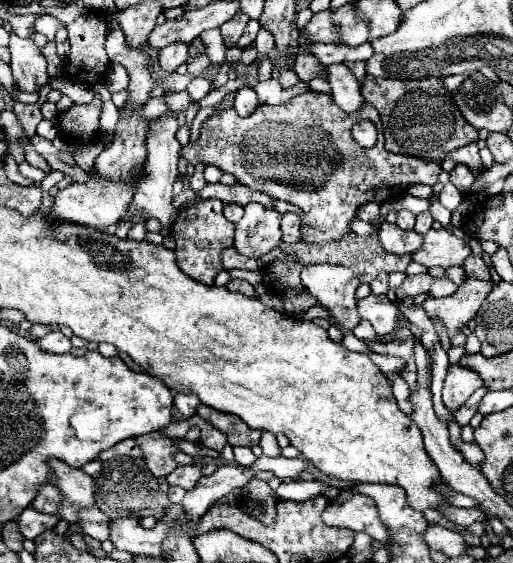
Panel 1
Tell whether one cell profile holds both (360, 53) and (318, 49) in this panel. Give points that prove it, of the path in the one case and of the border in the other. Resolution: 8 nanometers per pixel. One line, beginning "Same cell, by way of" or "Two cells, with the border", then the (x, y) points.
Same cell, by way of (339, 51)

